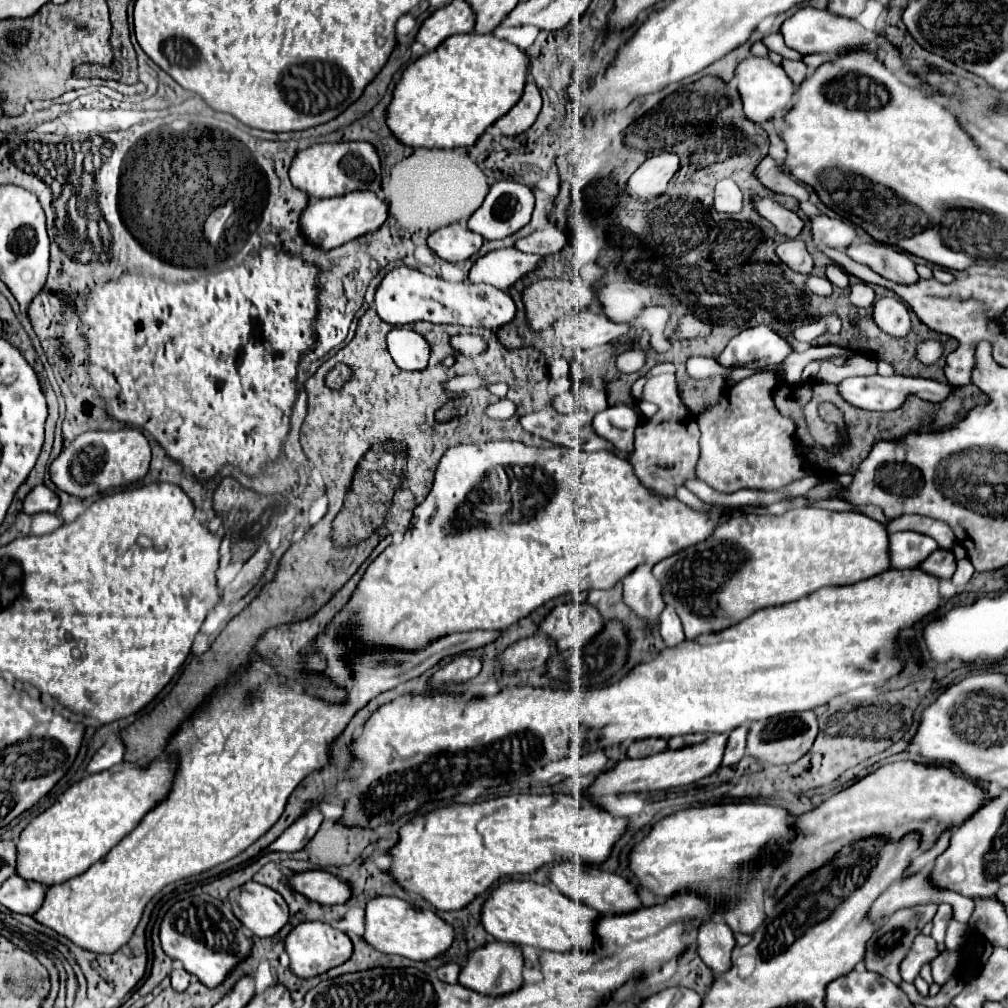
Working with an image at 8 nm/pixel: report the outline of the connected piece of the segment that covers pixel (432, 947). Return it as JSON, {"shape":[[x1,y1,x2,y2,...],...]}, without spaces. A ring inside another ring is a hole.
{"shape":[[374,897,366,905,366,933,364,939,382,953,402,955,414,961,428,961,442,955,454,943,454,927,438,917,434,911,416,909,398,897]]}

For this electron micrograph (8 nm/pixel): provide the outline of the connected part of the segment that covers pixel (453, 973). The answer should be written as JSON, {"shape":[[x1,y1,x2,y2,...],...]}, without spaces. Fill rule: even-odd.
{"shape":[[444,963,436,969,438,973,438,979,442,979,444,983,456,983,458,981,458,975,460,975,460,965,458,963]]}

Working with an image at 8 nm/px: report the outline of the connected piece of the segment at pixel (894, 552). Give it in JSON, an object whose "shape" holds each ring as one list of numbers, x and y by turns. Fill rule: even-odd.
{"shape":[[900,531,890,535,890,567,894,569,908,569,908,567,918,567,918,561,922,557,928,557,938,549,938,543,928,537,920,535,914,531]]}

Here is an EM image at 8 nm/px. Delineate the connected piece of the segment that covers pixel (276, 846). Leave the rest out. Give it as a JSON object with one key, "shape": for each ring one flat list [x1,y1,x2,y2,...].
{"shape":[[310,809,304,817,300,817,296,823,292,823,266,851,274,853,274,851,284,851,284,853,296,853,300,849,306,847,306,843,310,841,310,837,314,837,314,833,318,831,322,823,322,813,318,809]]}

